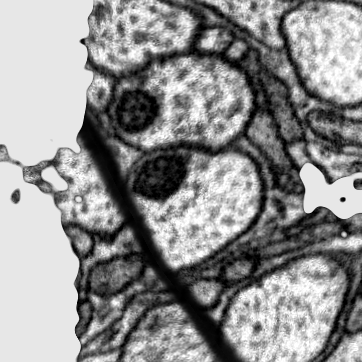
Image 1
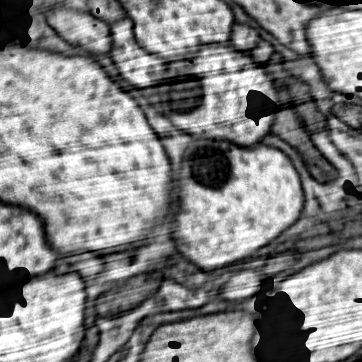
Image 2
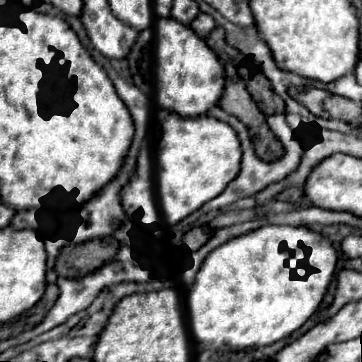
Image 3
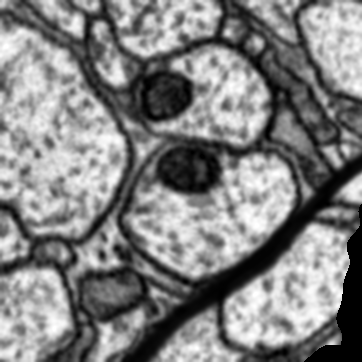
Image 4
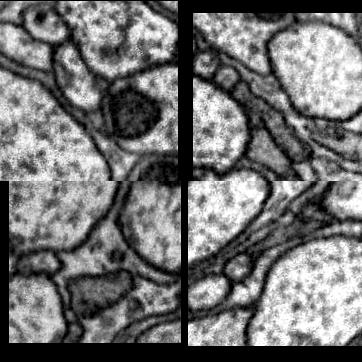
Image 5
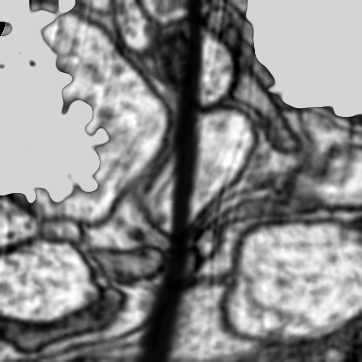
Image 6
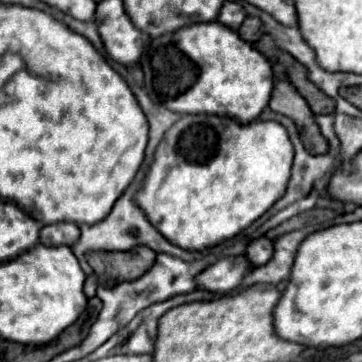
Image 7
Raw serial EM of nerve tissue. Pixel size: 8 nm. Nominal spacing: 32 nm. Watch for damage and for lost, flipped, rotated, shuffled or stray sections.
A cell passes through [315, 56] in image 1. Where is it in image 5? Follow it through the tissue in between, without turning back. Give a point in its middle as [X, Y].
[327, 74]

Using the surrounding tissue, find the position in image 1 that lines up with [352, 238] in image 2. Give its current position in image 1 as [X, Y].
[310, 241]

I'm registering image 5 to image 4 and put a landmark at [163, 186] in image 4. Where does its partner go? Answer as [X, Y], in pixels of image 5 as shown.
[158, 184]

